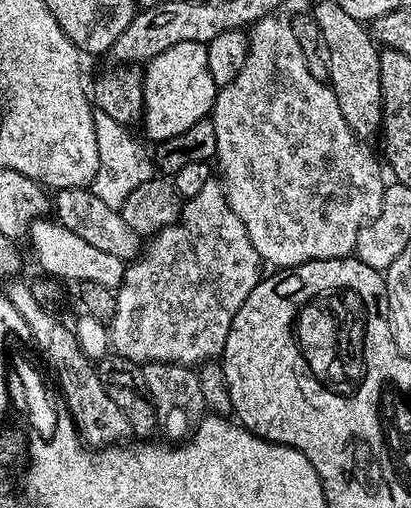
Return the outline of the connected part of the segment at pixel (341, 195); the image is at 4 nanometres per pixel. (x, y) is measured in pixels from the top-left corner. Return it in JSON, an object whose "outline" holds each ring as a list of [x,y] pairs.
{"outline":[[[279,17],[258,19],[250,28],[245,65],[229,85],[218,88],[209,118],[217,133],[214,162],[229,209],[245,225],[245,233],[264,264],[290,269],[315,259],[348,258],[357,245],[357,233],[381,213],[385,180],[380,160],[377,155],[375,160],[363,144],[366,142],[349,129],[330,86],[309,73],[305,53],[301,53],[290,24],[275,18]]]}

